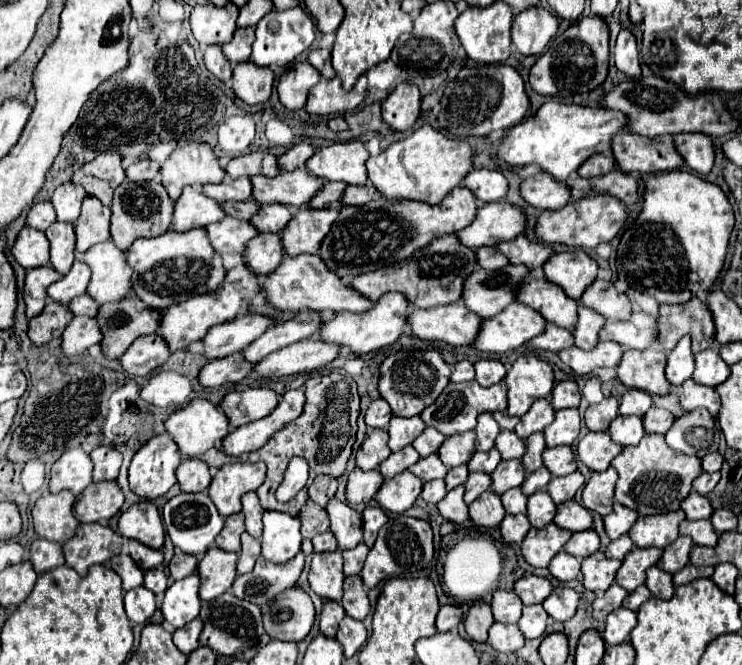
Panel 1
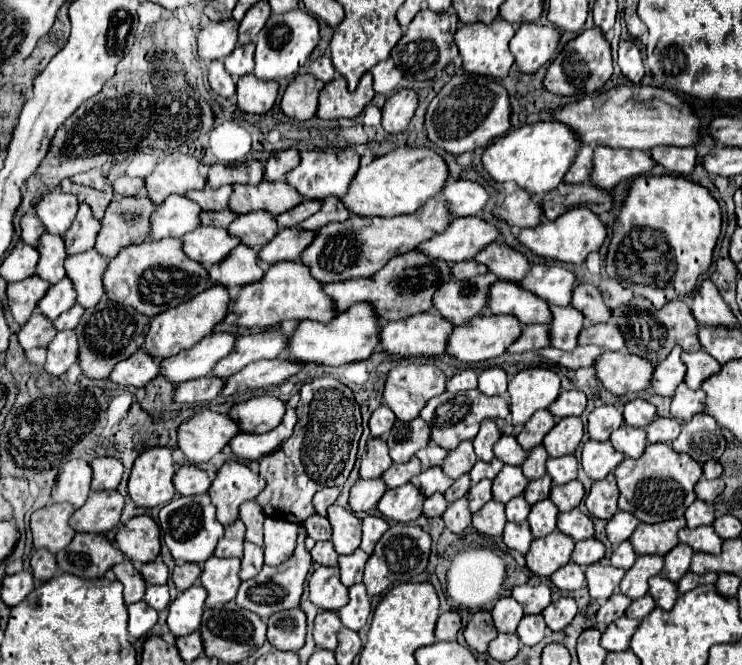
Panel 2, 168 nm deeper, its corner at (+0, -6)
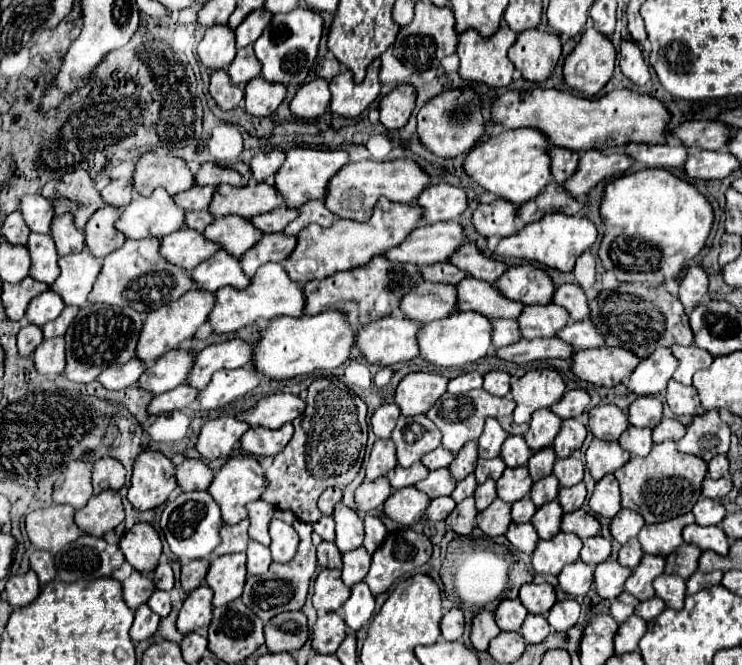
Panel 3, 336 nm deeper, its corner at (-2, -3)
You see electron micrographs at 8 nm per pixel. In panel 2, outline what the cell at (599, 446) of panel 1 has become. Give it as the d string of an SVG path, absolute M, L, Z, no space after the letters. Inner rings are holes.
M588 440L582 448L582 468L592 480L602 480L624 460L624 454L616 452L610 442Z

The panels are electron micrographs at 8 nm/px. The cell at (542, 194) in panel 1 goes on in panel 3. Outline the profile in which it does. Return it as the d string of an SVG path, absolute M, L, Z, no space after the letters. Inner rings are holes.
M494 199L492 203L482 203L472 215L472 225L484 239L506 237L518 231L518 207L508 201Z

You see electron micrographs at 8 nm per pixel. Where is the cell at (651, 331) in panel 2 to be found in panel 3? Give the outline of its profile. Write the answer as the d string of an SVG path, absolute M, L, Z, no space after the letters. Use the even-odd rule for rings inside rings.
M622 283L614 291L600 291L590 301L590 319L598 333L602 333L608 347L622 347L636 357L648 357L656 347L692 345L688 315L676 295L666 293L662 287L644 287Z

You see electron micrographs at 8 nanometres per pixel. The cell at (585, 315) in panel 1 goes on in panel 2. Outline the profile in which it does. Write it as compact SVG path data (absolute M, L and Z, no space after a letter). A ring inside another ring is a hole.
M572 306L552 308L552 316L552 324L548 324L552 332L552 346L572 352L578 346L578 336L584 328L584 316Z

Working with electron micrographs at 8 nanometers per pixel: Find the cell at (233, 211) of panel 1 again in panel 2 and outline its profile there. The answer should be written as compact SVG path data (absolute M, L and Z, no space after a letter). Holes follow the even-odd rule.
M224 210L224 212L202 212L200 220L202 220L204 226L228 228L228 224L232 224L236 220L236 214L232 210Z

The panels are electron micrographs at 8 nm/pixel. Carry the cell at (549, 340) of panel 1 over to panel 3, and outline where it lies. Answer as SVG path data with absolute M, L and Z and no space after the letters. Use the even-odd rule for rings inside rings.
M494 319L492 321L492 345L496 349L512 345L518 339L520 339L520 333L518 333L516 319Z

